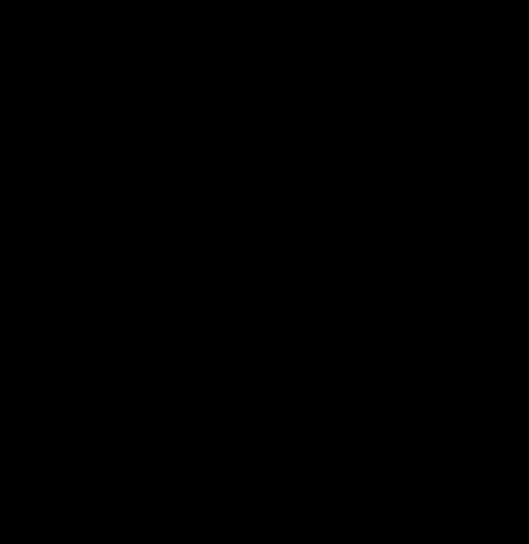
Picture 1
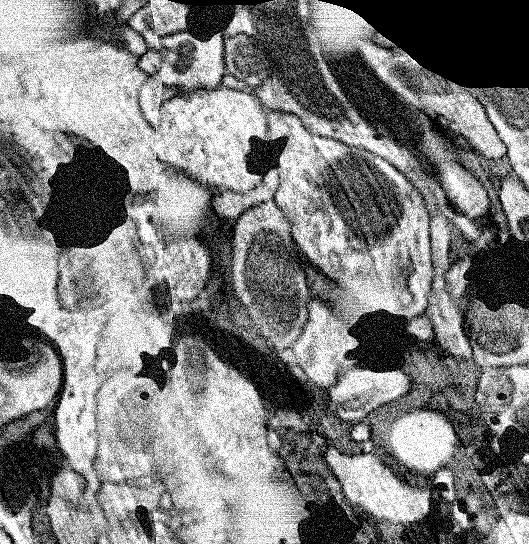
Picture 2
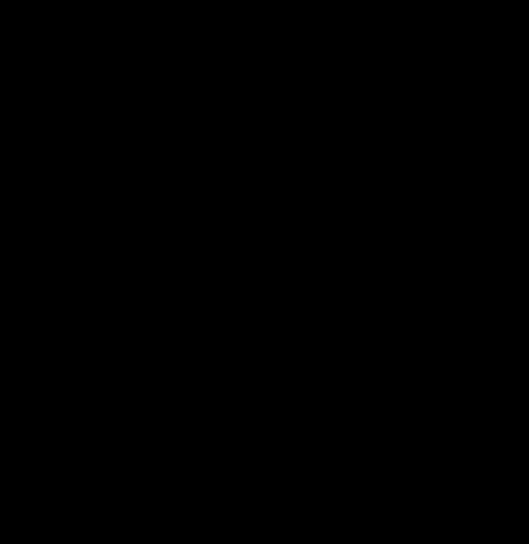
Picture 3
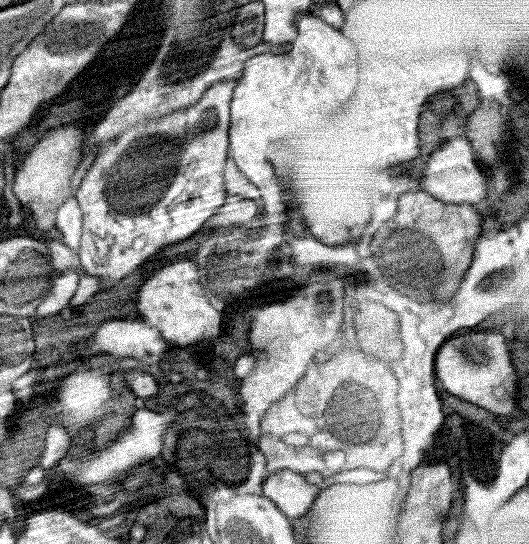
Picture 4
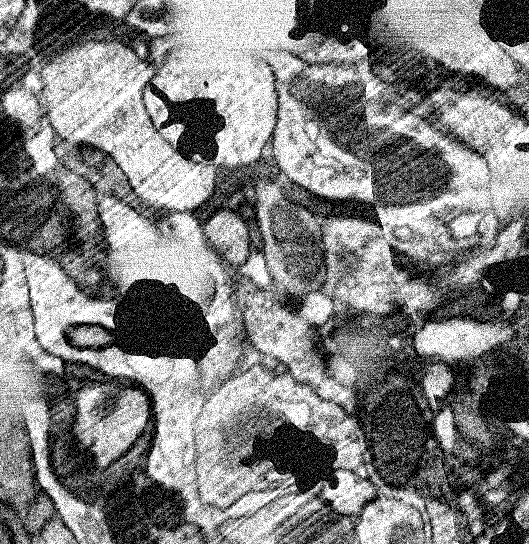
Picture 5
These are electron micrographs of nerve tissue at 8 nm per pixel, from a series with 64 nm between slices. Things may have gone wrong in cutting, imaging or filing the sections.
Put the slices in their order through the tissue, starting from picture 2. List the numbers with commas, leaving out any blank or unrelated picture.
2, 4, 5

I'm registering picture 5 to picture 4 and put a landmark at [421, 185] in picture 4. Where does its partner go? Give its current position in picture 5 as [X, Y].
[152, 236]

